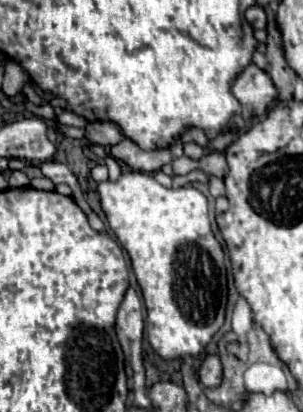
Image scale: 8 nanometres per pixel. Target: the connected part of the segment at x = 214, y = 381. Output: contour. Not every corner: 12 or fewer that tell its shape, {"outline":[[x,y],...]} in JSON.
{"outline":[[208,355],[198,371],[204,387],[220,387],[222,365]]}

